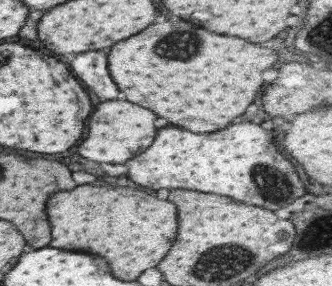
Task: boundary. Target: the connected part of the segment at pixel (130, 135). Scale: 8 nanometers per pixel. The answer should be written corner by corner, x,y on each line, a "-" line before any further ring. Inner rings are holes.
129,101
99,103
87,121
87,135
77,145
77,155
97,163
123,163
147,149
155,137
155,115

